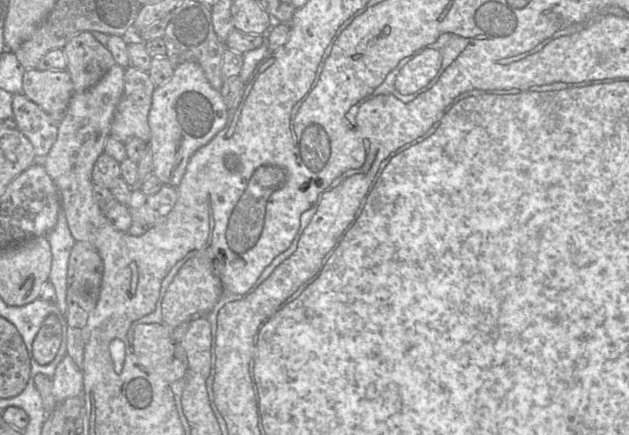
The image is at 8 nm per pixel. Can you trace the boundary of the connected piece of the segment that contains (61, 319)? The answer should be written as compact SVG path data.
M57 308L57 313L51 313L37 333L31 346L27 349L33 361L40 364L52 362L58 354L61 343L66 340L66 316Z

